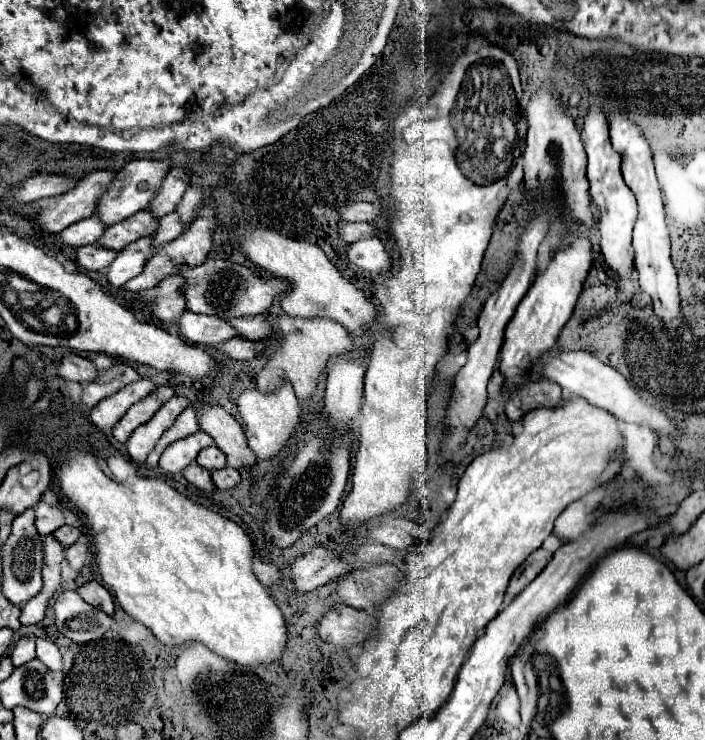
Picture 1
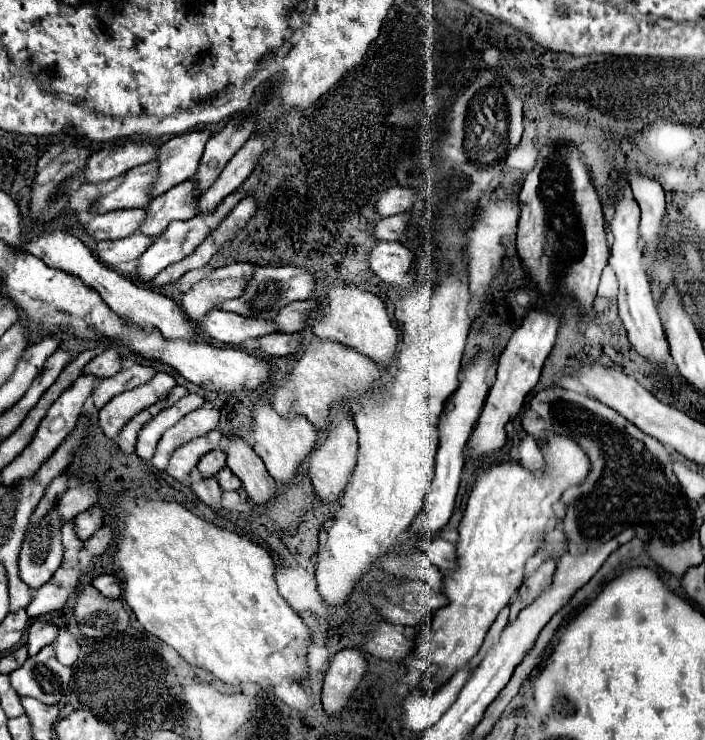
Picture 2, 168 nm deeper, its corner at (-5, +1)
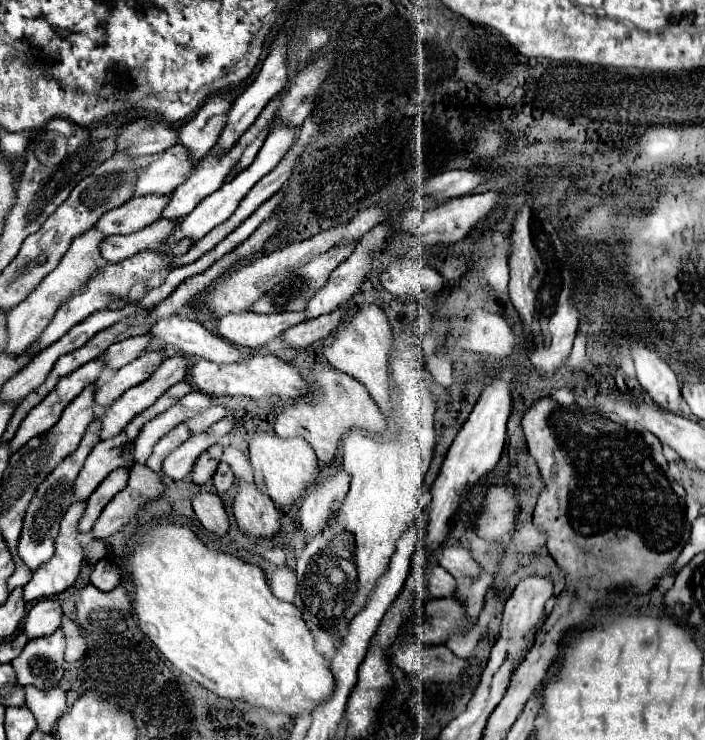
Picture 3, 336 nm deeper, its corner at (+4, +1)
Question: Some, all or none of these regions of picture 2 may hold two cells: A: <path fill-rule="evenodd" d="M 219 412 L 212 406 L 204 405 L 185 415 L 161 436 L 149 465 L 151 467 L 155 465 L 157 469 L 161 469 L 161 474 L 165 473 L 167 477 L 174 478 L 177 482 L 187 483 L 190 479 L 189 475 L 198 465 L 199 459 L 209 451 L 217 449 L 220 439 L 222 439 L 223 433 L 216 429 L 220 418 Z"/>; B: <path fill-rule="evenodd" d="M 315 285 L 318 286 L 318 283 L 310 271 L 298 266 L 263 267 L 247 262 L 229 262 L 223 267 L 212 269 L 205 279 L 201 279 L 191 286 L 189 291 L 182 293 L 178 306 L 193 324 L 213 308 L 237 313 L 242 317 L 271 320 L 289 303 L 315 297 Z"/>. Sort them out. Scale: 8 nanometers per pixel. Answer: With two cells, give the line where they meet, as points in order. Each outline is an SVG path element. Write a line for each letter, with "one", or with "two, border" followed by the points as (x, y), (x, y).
A: two, border (215, 429), (209, 430), (205, 434), (181, 444), (168, 457), (165, 472)
B: two, border (255, 266), (242, 292), (236, 297), (218, 301), (215, 304), (216, 307)

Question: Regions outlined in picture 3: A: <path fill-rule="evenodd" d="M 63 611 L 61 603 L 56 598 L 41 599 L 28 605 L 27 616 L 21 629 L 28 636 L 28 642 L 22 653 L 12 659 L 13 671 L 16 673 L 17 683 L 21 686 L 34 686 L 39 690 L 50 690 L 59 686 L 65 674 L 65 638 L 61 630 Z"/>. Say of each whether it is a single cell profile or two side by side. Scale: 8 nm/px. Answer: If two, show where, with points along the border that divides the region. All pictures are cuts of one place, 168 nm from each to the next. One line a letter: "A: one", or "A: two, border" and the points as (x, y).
A: two, border (60, 628), (58, 627), (49, 634), (29, 640)

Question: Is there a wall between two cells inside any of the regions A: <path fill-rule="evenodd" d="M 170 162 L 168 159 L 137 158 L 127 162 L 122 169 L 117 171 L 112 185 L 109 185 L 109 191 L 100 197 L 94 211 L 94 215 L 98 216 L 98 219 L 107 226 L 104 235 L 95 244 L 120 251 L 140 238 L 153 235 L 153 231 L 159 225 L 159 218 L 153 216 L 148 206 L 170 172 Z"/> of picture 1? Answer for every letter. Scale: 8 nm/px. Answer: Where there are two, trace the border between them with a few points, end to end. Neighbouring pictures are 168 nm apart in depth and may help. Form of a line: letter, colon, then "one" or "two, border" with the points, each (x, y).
A: two, border (147, 209), (137, 211), (107, 226)

